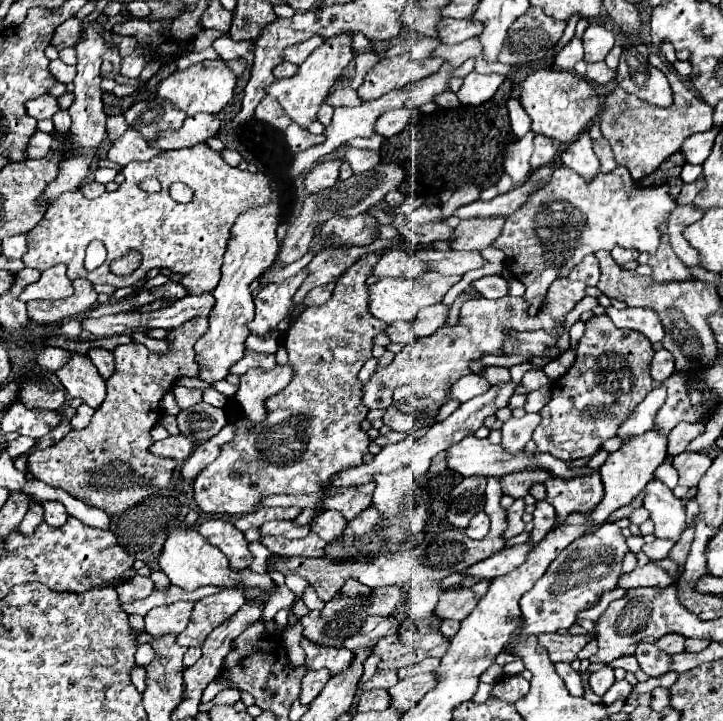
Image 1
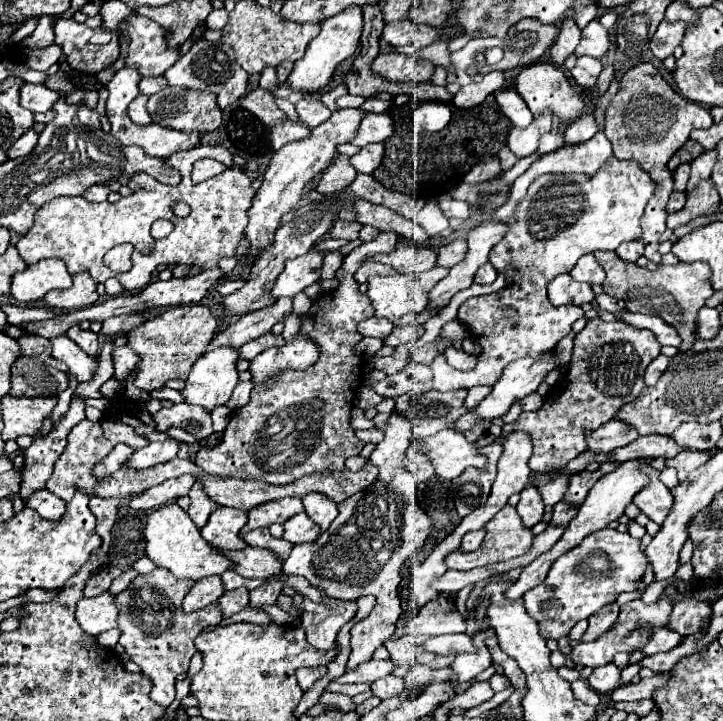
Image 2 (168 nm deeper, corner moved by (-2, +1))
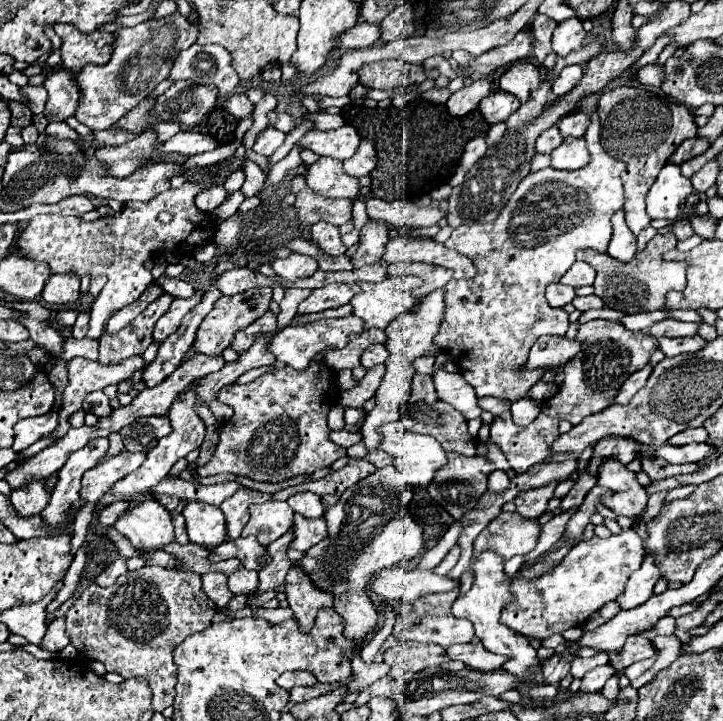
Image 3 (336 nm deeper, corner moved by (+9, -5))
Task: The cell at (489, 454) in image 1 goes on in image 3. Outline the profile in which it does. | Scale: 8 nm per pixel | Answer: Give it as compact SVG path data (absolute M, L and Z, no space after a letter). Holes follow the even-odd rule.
M399 421L393 423L385 423L381 427L383 433L383 443L381 449L389 455L395 457L395 467L401 475L405 475L409 485L417 485L417 487L427 487L433 481L433 475L447 463L447 453L443 451L441 443L431 437L431 435L417 435L417 433L409 433L405 429L399 429Z

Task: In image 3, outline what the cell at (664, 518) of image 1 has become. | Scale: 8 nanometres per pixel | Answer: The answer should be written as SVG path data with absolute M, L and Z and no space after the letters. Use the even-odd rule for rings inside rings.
M615 459L605 461L599 467L597 485L609 487L615 491L613 497L605 499L605 505L613 509L617 515L625 517L639 517L647 509L647 491L637 483L635 473L631 473L623 463L617 463Z

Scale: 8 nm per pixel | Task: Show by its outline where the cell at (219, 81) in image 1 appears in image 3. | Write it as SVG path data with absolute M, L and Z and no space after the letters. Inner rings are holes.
M193 43L177 55L169 79L187 79L199 85L213 85L217 87L219 97L227 97L239 85L239 77L231 67L229 51L221 45L199 43Z

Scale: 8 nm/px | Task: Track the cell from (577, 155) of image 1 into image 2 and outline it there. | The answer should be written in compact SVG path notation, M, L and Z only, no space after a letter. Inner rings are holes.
M584 113L566 127L564 135L566 135L566 143L582 143L584 139L592 139L594 133L598 133L598 125L594 121L594 115Z

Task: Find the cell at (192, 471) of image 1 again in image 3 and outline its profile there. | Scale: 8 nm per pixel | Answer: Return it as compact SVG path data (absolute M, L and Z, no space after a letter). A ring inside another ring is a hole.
M115 501L111 505L107 505L105 509L101 509L99 513L99 523L101 525L113 525L115 519L119 519L123 513L127 513L133 505L129 501Z

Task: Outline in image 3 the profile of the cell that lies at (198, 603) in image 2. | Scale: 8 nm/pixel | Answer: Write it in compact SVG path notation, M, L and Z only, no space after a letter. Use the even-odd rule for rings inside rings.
M207 573L207 575L203 575L203 591L221 609L233 597L231 591L227 589L227 575L221 575L221 573Z

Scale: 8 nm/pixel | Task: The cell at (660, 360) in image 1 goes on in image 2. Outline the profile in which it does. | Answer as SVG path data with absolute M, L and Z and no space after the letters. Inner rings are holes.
M658 355L658 357L648 365L648 369L646 369L646 373L644 373L644 383L646 383L648 387L654 385L654 383L658 381L658 377L666 371L668 363L670 363L670 359L668 359L666 355Z

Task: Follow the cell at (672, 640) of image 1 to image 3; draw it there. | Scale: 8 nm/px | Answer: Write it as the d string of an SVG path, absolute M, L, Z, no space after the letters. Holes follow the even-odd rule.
M631 635L631 637L627 637L621 653L609 653L609 659L611 659L609 663L617 671L623 671L631 663L653 657L653 655L655 655L655 649L653 649L653 643L649 639L645 639L643 635Z

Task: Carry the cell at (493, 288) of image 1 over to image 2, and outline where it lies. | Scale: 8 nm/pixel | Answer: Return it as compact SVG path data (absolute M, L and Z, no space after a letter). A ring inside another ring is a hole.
M484 263L484 265L476 271L474 283L478 283L478 285L490 285L490 283L494 283L494 279L496 279L496 269L494 269L490 263Z

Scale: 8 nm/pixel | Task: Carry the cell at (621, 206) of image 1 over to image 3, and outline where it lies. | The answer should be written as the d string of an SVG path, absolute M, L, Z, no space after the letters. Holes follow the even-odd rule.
M597 111L587 115L591 123L585 141L591 161L585 169L557 173L547 167L527 175L493 223L457 227L445 241L445 247L473 261L477 277L445 285L445 317L435 343L451 355L477 397L493 395L517 401L527 397L529 387L541 379L541 371L523 377L515 377L513 371L525 363L531 345L541 335L565 335L569 327L569 315L562 308L549 307L545 287L569 271L577 251L607 251L613 233L611 217L625 205L621 181L625 163L605 155L599 143Z

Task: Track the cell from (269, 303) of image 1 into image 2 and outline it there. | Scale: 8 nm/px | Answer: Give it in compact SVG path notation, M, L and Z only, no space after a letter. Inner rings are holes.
M308 251L304 257L288 259L284 273L278 277L272 295L274 297L292 297L320 279L322 267L322 253Z

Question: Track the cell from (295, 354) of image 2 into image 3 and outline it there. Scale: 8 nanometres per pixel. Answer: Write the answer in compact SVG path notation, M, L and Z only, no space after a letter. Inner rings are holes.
M355 315L343 317L343 319L323 319L323 321L313 321L303 327L285 327L277 331L277 335L269 343L269 353L273 353L277 359L287 363L293 369L305 369L313 355L317 355L323 349L341 349L349 343L349 335L361 333L363 331L363 321Z

